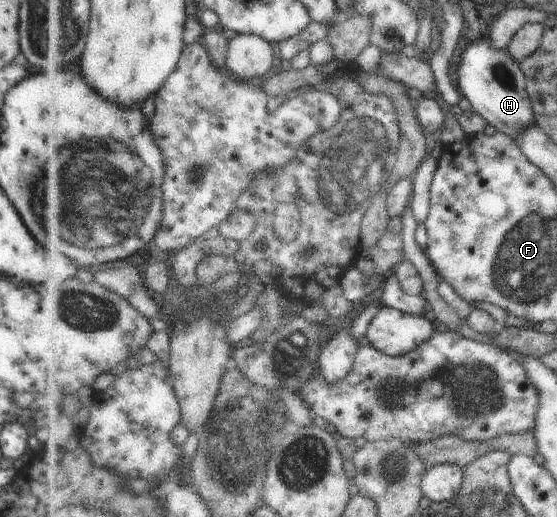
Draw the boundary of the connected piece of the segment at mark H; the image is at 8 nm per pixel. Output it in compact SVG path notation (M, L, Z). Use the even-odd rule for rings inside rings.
M480 38L465 50L459 67L460 90L472 103L474 110L490 122L491 131L497 131L516 139L525 130L535 124L533 103L530 93L526 90L526 75L521 66L511 56L508 49L497 50L491 46L489 39Z

